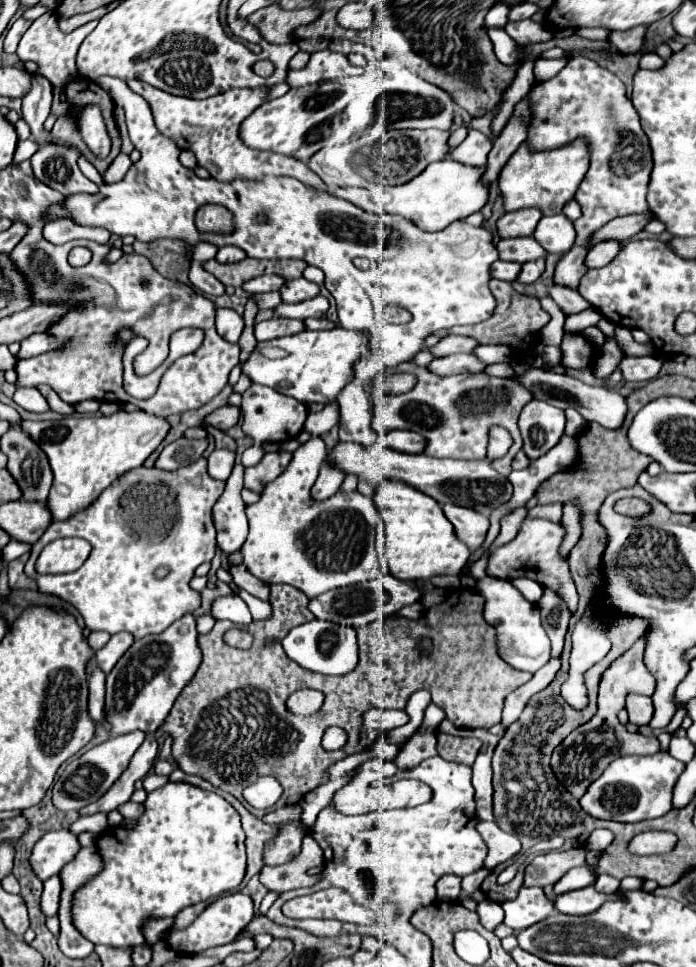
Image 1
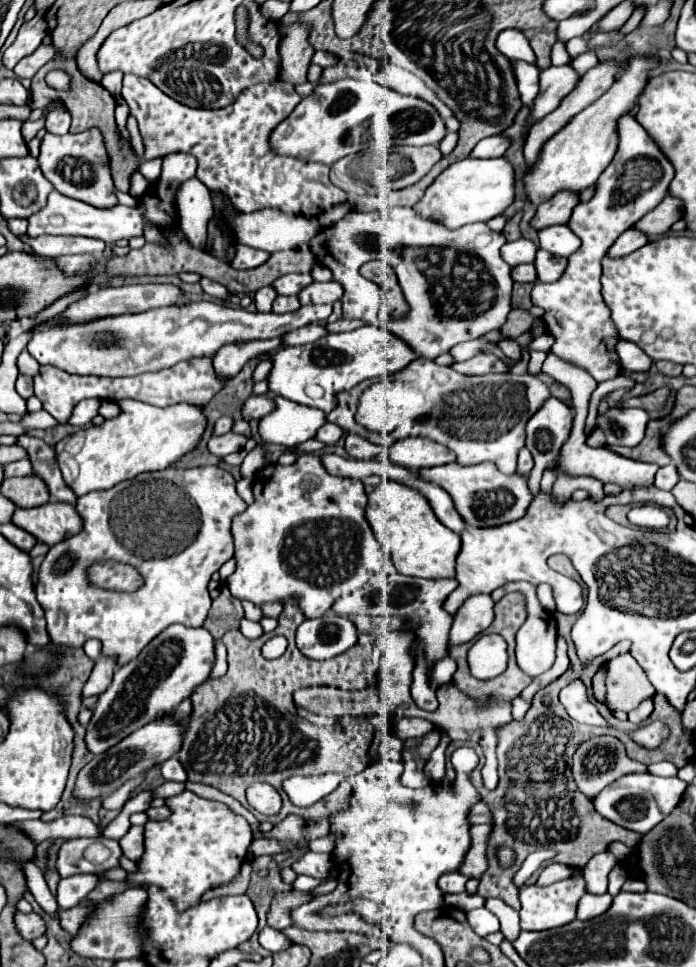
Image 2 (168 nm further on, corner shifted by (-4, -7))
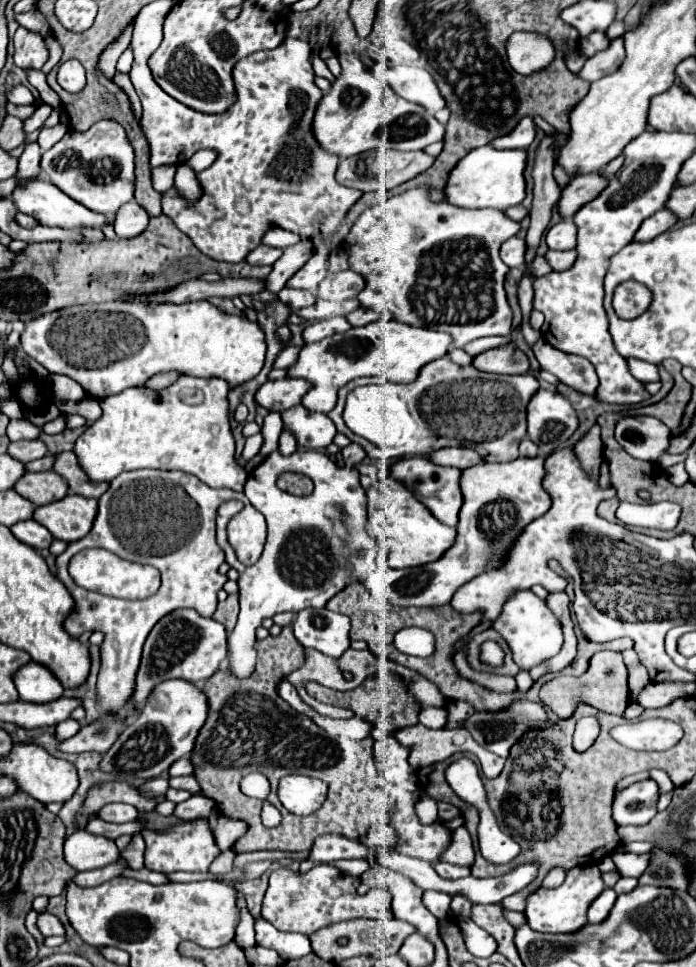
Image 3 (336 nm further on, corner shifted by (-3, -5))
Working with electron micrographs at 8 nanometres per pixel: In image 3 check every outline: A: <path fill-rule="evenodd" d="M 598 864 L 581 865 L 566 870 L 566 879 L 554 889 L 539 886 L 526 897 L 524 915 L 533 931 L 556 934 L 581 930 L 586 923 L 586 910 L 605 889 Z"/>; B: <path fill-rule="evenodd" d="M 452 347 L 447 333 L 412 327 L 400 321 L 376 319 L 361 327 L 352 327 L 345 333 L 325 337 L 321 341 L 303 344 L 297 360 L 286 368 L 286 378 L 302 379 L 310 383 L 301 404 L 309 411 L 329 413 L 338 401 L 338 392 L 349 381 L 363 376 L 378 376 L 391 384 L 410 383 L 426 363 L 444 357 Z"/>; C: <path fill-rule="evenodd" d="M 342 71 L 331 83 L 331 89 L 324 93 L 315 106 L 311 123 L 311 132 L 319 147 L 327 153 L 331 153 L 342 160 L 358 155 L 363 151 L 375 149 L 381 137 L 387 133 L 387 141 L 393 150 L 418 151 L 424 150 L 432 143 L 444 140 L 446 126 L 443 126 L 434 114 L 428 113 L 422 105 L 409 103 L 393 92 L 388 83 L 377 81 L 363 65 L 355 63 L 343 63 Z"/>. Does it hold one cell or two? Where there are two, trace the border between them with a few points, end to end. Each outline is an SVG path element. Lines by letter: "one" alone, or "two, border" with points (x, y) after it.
A: one
B: one
C: one

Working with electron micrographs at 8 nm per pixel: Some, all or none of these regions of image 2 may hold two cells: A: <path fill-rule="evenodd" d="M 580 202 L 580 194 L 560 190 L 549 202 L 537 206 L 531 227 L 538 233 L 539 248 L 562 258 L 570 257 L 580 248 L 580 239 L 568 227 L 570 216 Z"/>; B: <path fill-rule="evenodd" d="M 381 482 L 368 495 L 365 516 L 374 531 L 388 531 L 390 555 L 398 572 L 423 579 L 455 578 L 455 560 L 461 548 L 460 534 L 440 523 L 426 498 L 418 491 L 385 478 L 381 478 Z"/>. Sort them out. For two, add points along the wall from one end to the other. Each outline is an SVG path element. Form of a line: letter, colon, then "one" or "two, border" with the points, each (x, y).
A: two, border (567, 224), (551, 224), (537, 231)
B: one

